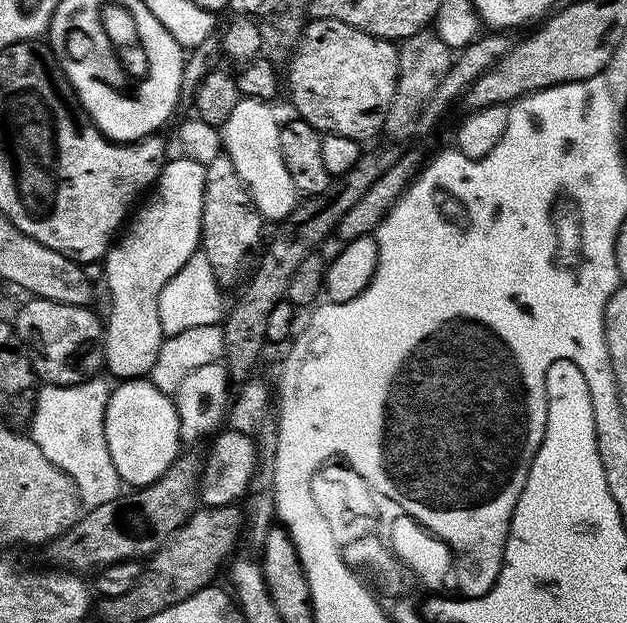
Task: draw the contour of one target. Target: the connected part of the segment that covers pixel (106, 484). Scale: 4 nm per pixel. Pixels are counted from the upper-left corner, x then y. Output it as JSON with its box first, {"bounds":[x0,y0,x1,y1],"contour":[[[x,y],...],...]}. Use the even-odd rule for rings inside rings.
{"bounds":[30,378,122,509],"contour":[[[85,378],[81,384],[50,384],[36,393],[36,404],[30,419],[32,441],[74,482],[85,509],[106,506],[106,502],[120,500],[122,481],[110,458],[106,434],[103,430],[104,416],[110,384],[101,378]]]}

